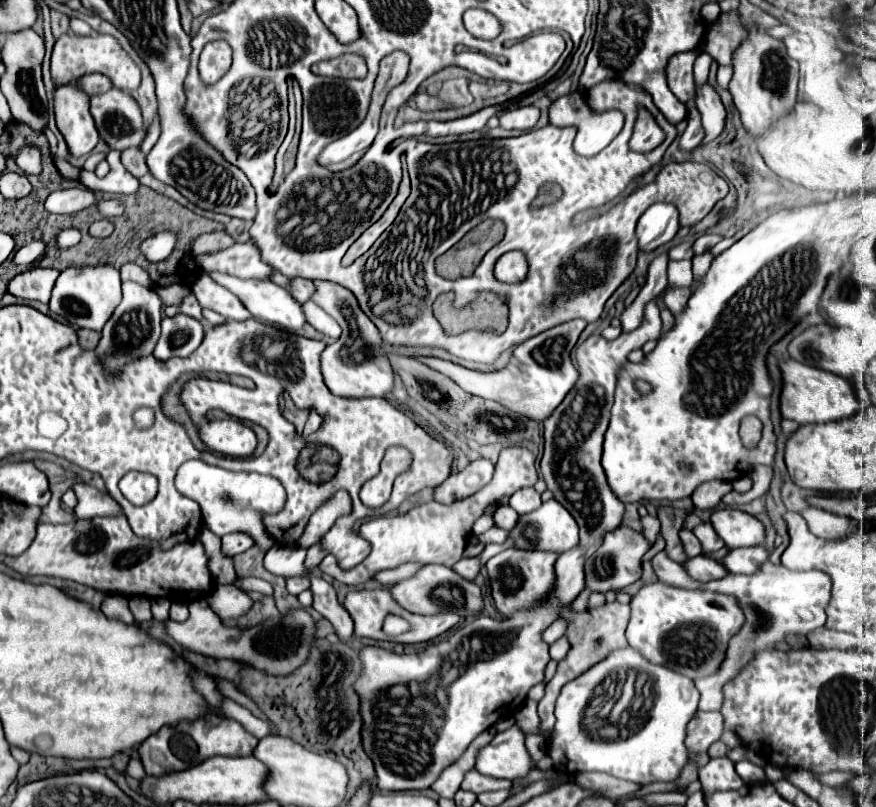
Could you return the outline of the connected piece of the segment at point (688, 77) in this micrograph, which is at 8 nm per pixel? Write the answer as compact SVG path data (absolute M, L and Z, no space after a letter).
M688 50L688 52L680 52L674 54L668 60L666 66L666 78L668 78L668 88L672 90L672 94L676 94L676 98L680 98L680 102L688 102L694 98L694 76L692 76L692 64L698 56L698 50Z

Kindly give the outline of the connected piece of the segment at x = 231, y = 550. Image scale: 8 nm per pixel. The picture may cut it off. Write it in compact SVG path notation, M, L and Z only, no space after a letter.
M232 532L232 534L222 536L222 552L226 556L236 556L240 552L246 552L252 546L254 546L252 536L248 536L244 532Z

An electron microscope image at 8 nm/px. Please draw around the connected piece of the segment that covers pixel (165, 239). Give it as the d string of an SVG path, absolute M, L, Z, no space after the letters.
M160 232L148 238L146 242L142 242L142 252L150 262L160 262L168 256L168 252L172 252L174 244L176 244L176 238L170 232Z

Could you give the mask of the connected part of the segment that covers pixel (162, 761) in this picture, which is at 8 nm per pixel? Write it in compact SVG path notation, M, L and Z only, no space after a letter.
M206 718L206 720L198 720L194 724L182 722L176 728L166 728L166 730L162 728L160 732L152 734L150 738L146 738L140 744L138 754L140 754L146 774L160 776L160 774L168 774L174 770L184 770L188 766L196 766L212 756L232 758L250 756L250 752L256 748L256 744L258 744L258 738L254 738L250 732L246 732L240 726L240 722L226 720L226 718Z

